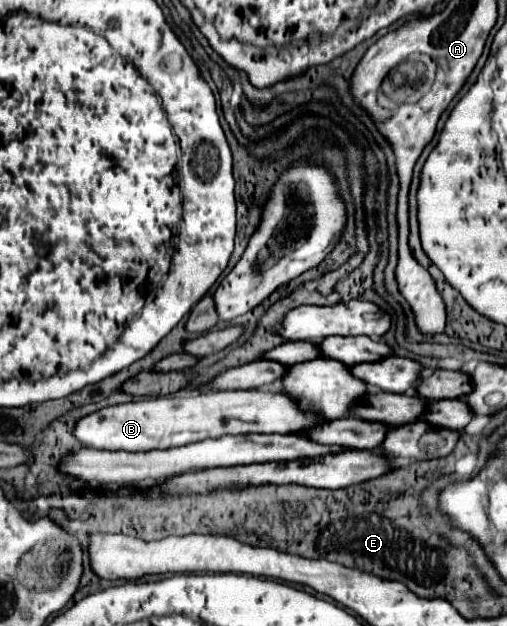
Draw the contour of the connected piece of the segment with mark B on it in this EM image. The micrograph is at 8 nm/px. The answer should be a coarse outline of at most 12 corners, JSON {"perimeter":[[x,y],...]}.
{"perimeter":[[209,392],[101,408],[73,434],[147,452],[323,420],[283,392]]}

